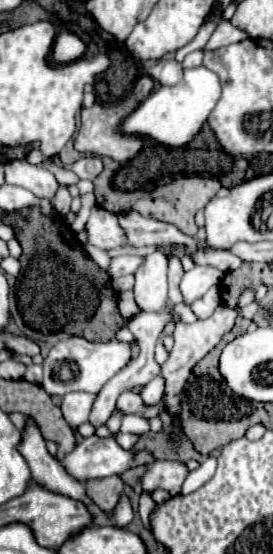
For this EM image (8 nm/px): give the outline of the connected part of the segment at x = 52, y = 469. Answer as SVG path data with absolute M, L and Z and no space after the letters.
M26 417L26 425L22 431L22 439L18 443L18 451L26 459L32 477L48 491L84 501L86 507L92 505L92 499L86 493L84 483L72 479L64 467L58 463L56 457L52 457L46 449L46 439L42 437L36 421L32 417Z

